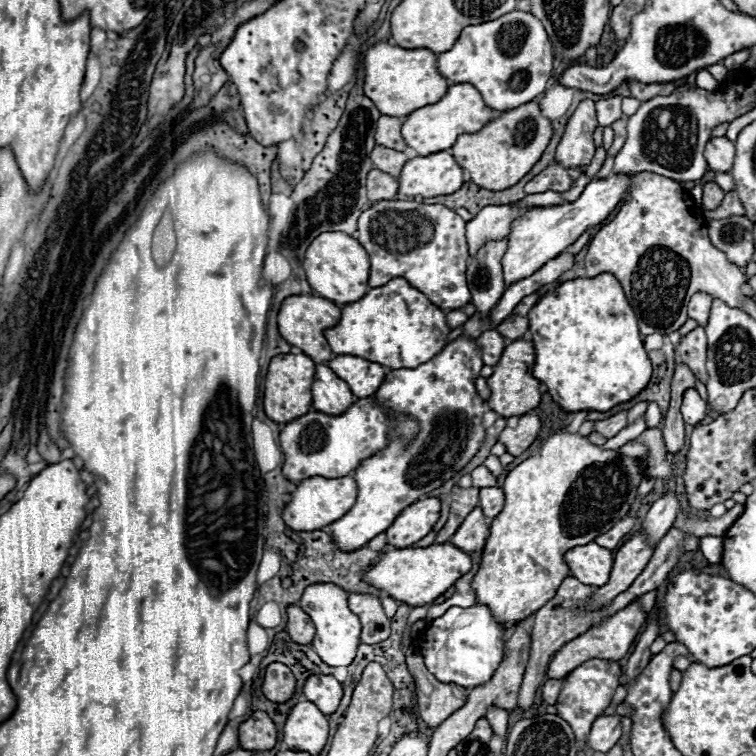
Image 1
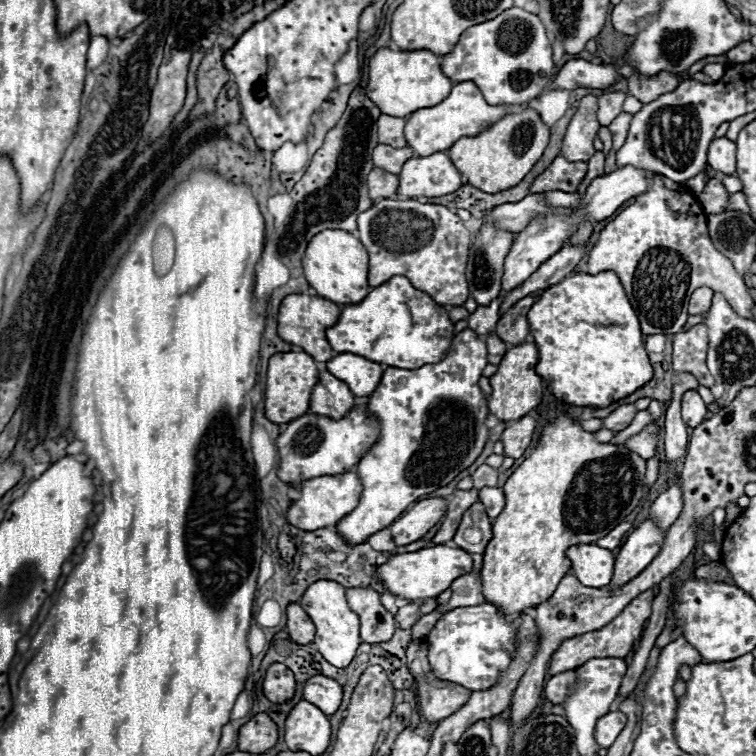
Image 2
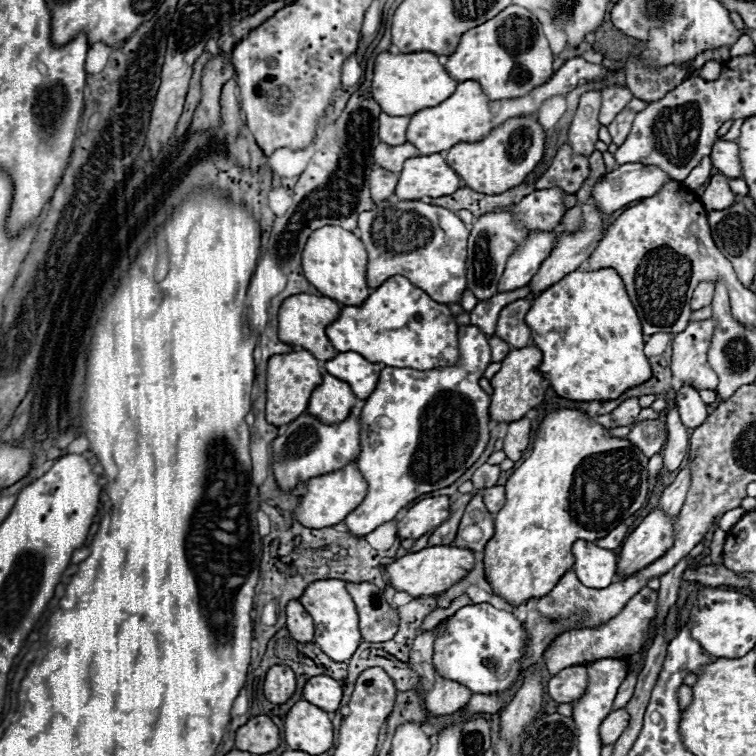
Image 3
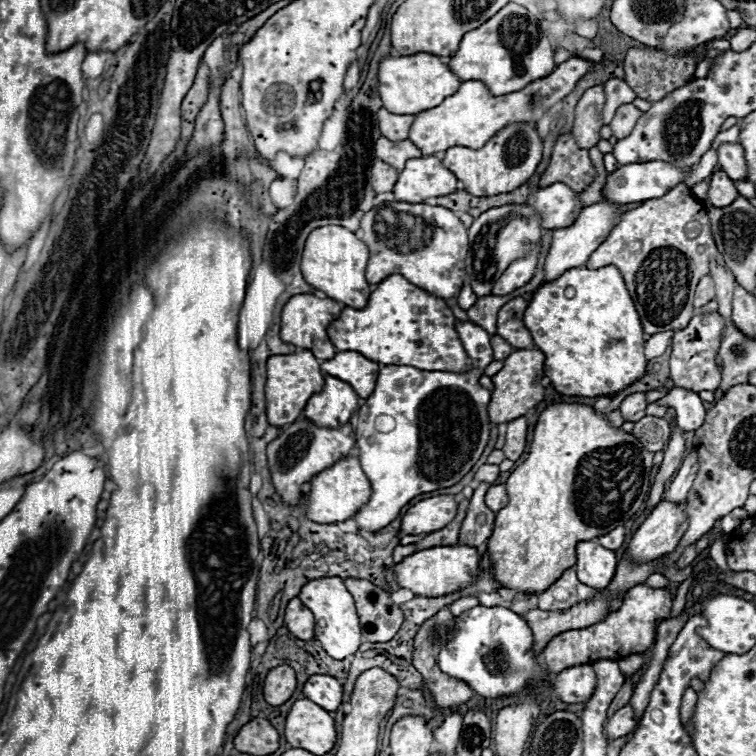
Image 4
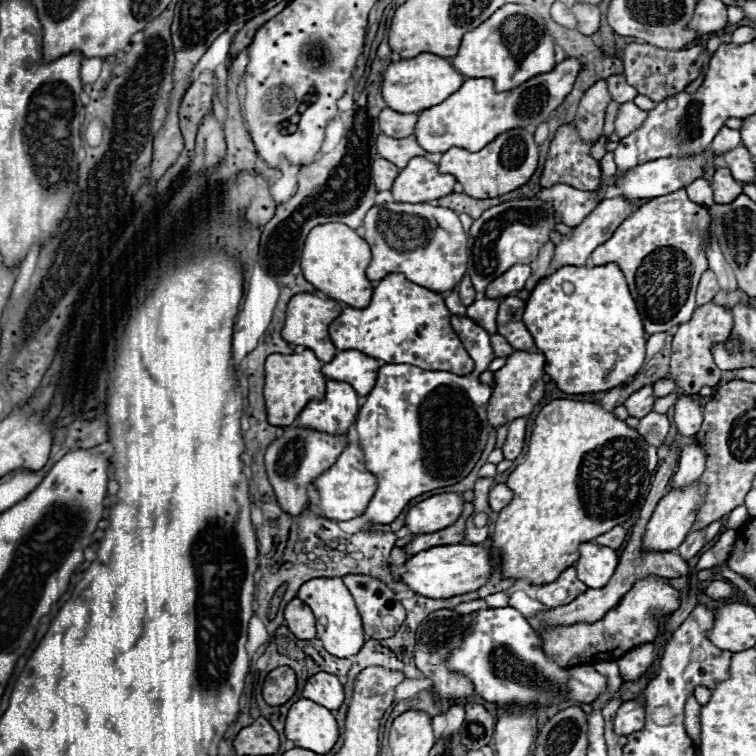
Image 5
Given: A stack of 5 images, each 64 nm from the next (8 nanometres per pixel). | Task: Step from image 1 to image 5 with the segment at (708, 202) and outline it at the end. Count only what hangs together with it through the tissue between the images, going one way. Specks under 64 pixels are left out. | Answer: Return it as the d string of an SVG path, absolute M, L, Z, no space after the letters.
M718 168L712 178L712 190L716 204L730 204L742 194L742 184L732 178L728 168Z

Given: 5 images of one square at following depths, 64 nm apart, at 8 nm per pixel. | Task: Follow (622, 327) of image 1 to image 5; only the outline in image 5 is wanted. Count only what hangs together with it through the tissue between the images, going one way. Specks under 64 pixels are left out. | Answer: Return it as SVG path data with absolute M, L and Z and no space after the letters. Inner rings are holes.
M616 264L604 266L564 266L554 274L542 278L536 288L532 290L526 310L524 310L524 324L534 336L538 350L546 356L546 374L556 382L556 386L566 394L596 394L608 392L616 386L630 382L644 364L644 326L642 318L636 310L636 304L628 292L626 278ZM572 282L574 294L566 296L562 292L562 284Z

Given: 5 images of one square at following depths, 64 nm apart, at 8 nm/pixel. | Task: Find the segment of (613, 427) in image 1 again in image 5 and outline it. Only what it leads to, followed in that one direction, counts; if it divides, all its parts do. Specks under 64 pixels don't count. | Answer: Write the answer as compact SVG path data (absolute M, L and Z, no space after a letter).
M644 386L644 388L640 388L638 392L634 392L634 394L624 402L624 406L626 406L626 410L628 410L630 416L642 418L642 416L646 416L646 414L652 410L654 400L656 400L656 398L652 396L652 386Z

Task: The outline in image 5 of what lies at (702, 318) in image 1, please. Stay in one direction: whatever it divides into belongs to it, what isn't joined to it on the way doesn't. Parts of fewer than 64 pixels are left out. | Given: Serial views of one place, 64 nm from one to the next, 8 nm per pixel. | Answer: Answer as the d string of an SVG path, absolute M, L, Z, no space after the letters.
M706 270L700 278L700 284L698 284L698 292L696 292L696 306L702 306L702 304L708 304L714 296L718 294L718 282L714 278L714 272L712 270Z

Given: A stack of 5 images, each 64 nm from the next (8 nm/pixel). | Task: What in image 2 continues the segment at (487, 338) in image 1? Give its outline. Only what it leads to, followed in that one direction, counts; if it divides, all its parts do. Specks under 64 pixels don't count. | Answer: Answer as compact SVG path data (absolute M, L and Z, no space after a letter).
M494 332L486 334L484 342L486 342L486 348L488 348L488 364L500 364L504 352L508 350L508 344L502 342Z

